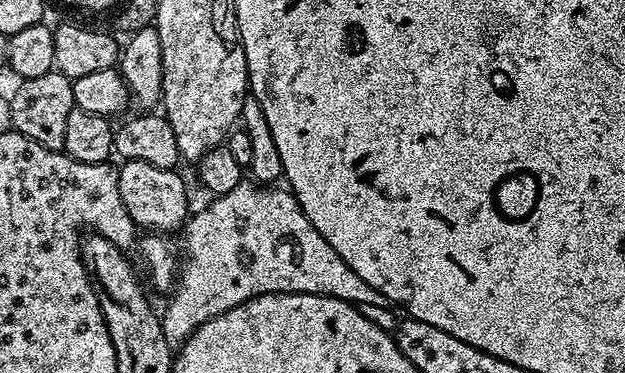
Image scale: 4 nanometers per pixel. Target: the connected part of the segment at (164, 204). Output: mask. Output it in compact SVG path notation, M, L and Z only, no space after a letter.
M123 161L118 170L121 201L140 230L167 235L170 229L179 231L184 228L189 217L187 185L179 171L153 167L153 163L140 161Z

